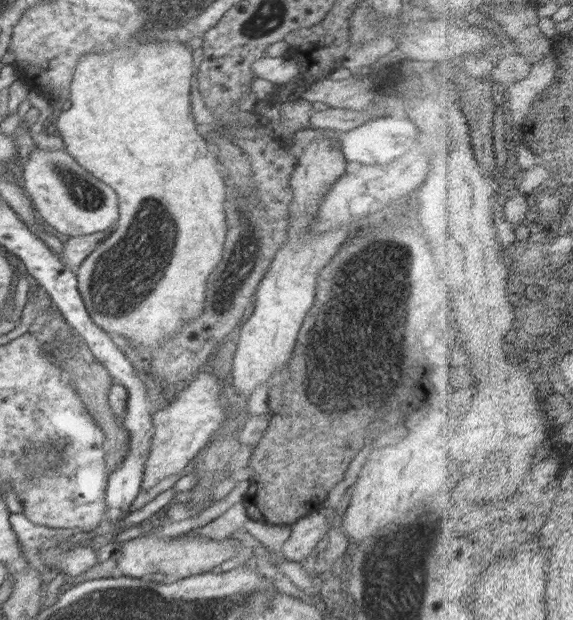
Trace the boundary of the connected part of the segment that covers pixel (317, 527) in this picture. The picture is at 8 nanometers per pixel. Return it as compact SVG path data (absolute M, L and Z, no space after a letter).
M319 512L307 514L293 521L290 537L281 548L283 557L289 561L306 563L332 523L334 520L330 521Z

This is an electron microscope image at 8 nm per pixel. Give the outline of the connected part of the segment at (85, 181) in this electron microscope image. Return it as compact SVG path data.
M36 147L29 154L24 165L24 188L40 216L59 233L68 236L86 236L102 232L116 223L112 222L111 186L104 184L66 150L45 150Z

